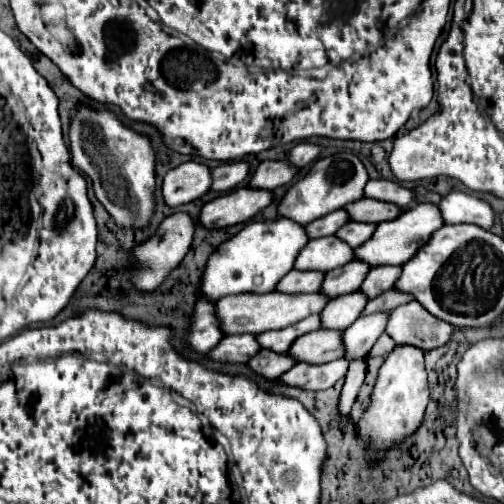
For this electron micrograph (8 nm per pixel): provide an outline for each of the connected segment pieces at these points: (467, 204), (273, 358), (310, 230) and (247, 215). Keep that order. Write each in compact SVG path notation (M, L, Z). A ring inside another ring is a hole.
M452 191L438 203L440 215L446 225L458 225L458 223L472 223L482 229L490 229L494 223L492 207L462 191Z
M268 349L264 351L258 351L250 361L248 361L248 367L262 375L264 379L268 381L274 381L278 379L282 373L286 373L288 369L294 367L292 363L292 357L288 353L268 353Z
M338 209L336 213L328 213L328 217L320 217L312 223L304 225L304 231L310 239L318 239L318 237L334 235L336 229L340 229L340 225L344 225L344 223L348 223L348 213Z
M240 187L240 189L234 189L232 193L226 193L208 201L200 209L198 219L206 229L232 227L232 225L250 221L266 205L270 205L270 201L272 201L270 191Z

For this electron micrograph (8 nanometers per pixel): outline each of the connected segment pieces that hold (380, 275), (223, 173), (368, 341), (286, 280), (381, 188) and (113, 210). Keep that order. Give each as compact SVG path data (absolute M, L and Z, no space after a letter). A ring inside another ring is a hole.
M386 265L370 269L360 285L360 291L368 299L376 299L380 293L392 289L392 281L396 281L396 273L400 273L400 265Z
M238 161L238 163L224 163L212 169L212 191L230 191L238 187L248 175L248 163Z
M374 313L366 317L358 317L350 327L342 331L344 341L344 359L356 361L370 353L376 339L384 333L384 321L388 319L386 313Z
M290 271L286 273L278 285L274 287L274 291L280 293L288 293L288 295L300 295L300 293L316 293L320 289L320 281L324 279L324 275L320 271Z
M370 179L364 187L364 197L394 203L398 207L412 207L414 205L414 193L396 181L386 179Z
M78 107L70 125L72 165L92 179L98 201L122 227L146 227L154 211L154 153L150 139L124 127L114 113ZM118 159L118 167L108 167Z

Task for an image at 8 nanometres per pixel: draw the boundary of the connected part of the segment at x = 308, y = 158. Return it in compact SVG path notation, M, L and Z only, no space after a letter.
M300 143L300 145L296 145L296 147L290 151L288 163L294 165L296 169L302 169L302 167L306 167L308 163L312 163L318 155L320 155L320 147L318 147L318 145Z

